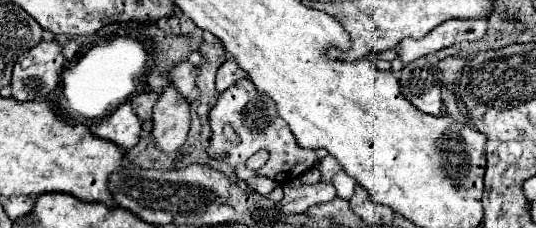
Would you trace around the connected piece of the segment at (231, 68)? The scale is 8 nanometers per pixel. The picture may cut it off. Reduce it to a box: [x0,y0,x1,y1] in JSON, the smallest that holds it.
[215,59,247,93]

